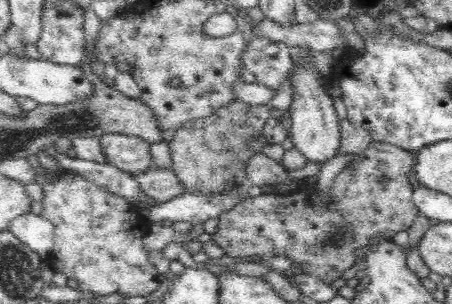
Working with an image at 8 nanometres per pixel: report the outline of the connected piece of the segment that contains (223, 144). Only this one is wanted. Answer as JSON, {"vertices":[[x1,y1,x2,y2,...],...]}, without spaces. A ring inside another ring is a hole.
{"vertices":[[233,101,228,105,220,106,216,114,203,118,194,118,184,122,170,140,172,169,185,190,192,193,224,193,231,187,246,189,249,180,246,175,246,166,253,154,261,152,268,142,264,137,264,126,270,118,271,107,267,105,251,105,246,102]]}

